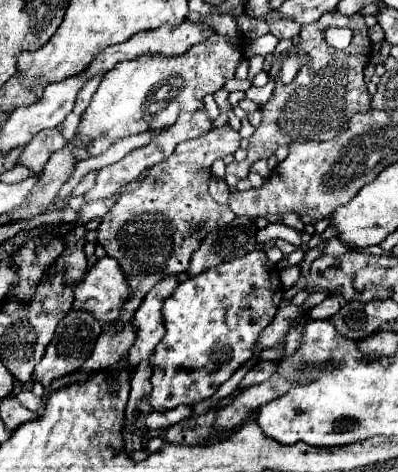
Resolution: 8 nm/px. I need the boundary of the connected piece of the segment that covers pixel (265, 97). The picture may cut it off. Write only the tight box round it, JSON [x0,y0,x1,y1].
[246,79,275,107]

